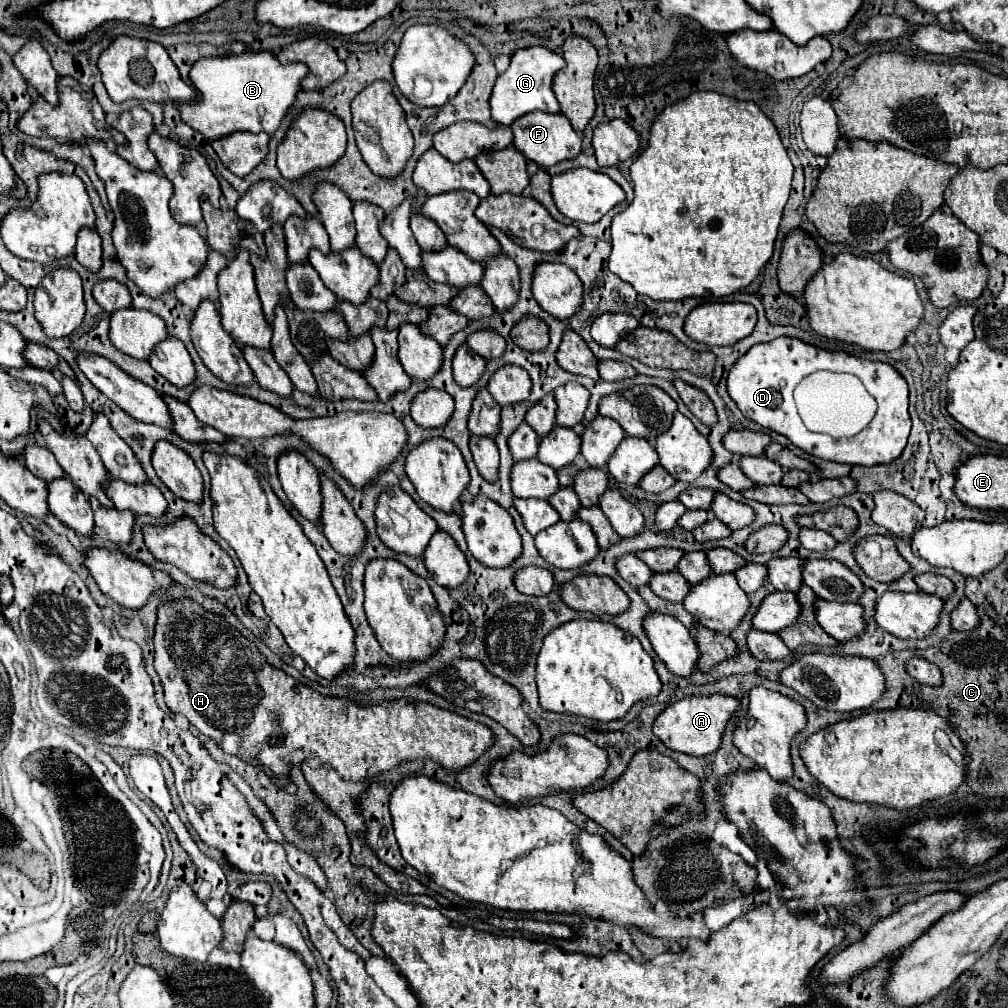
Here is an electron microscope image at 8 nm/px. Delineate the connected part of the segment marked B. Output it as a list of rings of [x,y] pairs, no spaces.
[[[243,52],[239,56],[199,60],[191,68],[189,78],[201,92],[201,100],[191,106],[179,104],[181,118],[211,142],[235,132],[265,132],[273,136],[295,104],[307,72],[303,62],[279,64],[271,52]]]

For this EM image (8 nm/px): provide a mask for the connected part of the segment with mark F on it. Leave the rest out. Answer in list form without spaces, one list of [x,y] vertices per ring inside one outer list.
[[[535,110],[515,120],[511,130],[515,134],[513,144],[517,146],[517,150],[521,150],[525,158],[537,162],[541,168],[549,168],[563,160],[573,160],[581,152],[581,136],[571,128],[571,122],[563,114],[547,114],[547,112]]]

